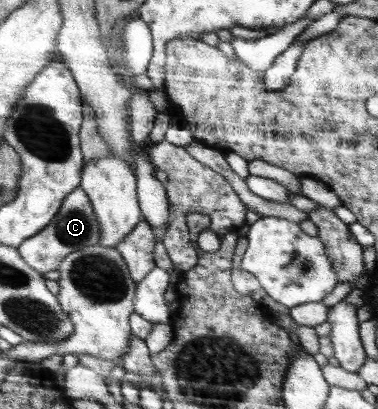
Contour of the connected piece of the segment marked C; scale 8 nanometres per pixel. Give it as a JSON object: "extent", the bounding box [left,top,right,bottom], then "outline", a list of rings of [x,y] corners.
{"extent":[19,187,101,274],"outline":[[[78,187],[64,197],[54,219],[47,223],[46,227],[39,231],[36,236],[29,237],[19,249],[26,258],[27,264],[38,270],[38,273],[44,274],[57,270],[66,256],[77,252],[79,249],[96,245],[99,237],[101,237],[101,227],[92,201],[89,194]]]}

